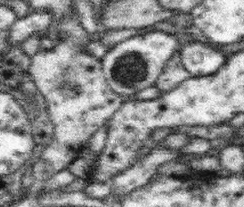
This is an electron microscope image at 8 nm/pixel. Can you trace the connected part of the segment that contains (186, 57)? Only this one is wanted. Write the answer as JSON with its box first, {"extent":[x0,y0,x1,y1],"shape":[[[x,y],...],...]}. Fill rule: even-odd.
{"extent":[179,41,225,76],"shape":[[[192,41],[181,45],[179,50],[180,63],[190,76],[206,76],[220,68],[224,62],[225,54],[215,50],[208,43]]]}

